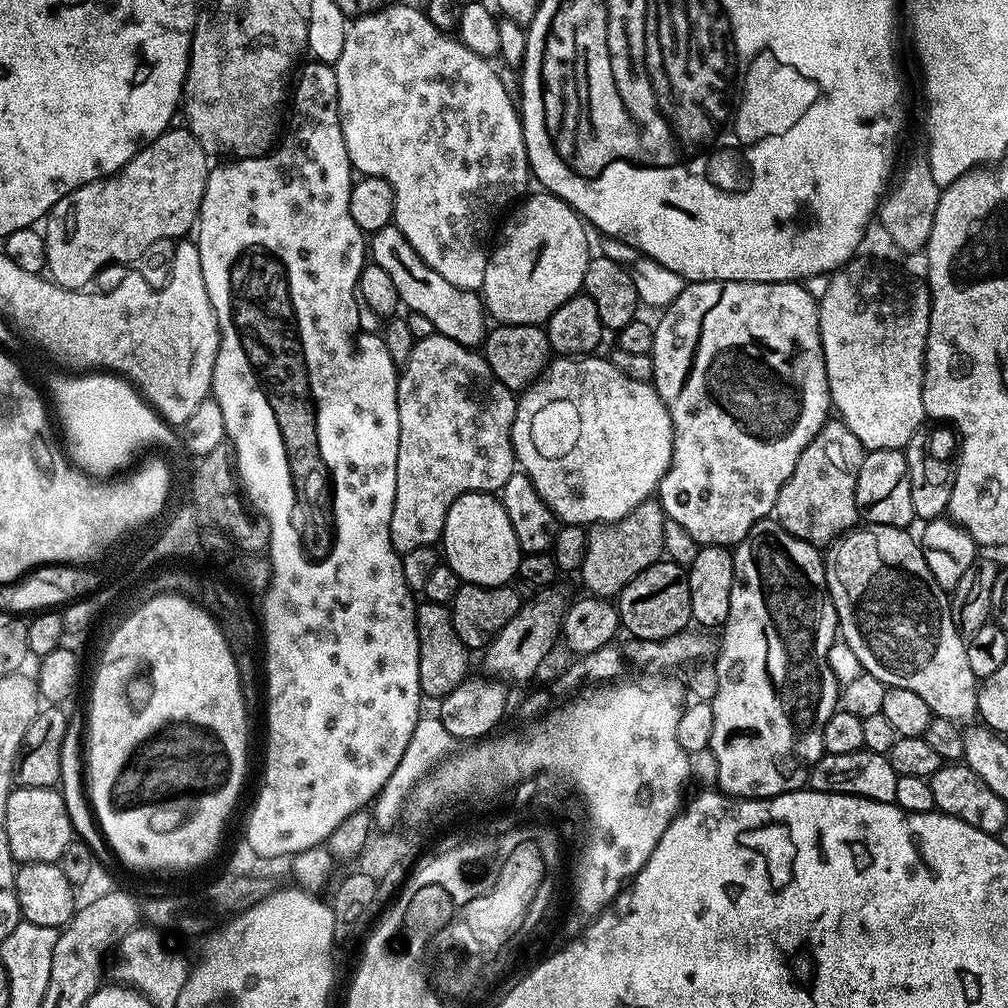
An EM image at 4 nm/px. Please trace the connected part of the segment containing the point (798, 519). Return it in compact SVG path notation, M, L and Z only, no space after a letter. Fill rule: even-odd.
M839 418L829 419L802 450L790 478L776 499L775 519L791 534L808 544L831 545L858 524L856 475L864 461L865 448Z

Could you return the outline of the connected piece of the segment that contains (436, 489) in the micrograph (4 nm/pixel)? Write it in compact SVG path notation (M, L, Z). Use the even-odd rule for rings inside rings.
M439 334L415 341L408 360L399 369L396 382L398 466L390 530L392 543L401 554L433 545L441 537L446 514L459 496L467 492L499 493L512 477L512 419L516 416L517 397L513 389L496 386L492 392L492 408L483 408L468 389L467 376L487 377L489 372L488 361L479 351Z

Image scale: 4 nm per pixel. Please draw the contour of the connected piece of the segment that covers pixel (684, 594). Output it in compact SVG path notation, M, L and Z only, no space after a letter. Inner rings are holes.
M661 558L655 564L650 565L642 574L638 574L620 591L618 607L620 609L620 623L623 631L629 637L637 637L646 640L664 640L672 636L681 635L687 624L693 623L690 610L690 586L685 569L677 561L671 558Z

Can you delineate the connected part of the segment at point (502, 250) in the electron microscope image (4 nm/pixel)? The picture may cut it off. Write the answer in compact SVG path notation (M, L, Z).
M547 190L537 193L537 196L529 195L519 205L521 208L513 214L512 221L504 228L504 237L501 238L500 245L491 249L488 258L482 299L487 315L491 319L493 316L500 324L543 325L554 314L554 310L558 310L558 306L562 306L584 287L584 275L590 259L588 236L584 233L585 221L572 205L559 196L553 196Z

